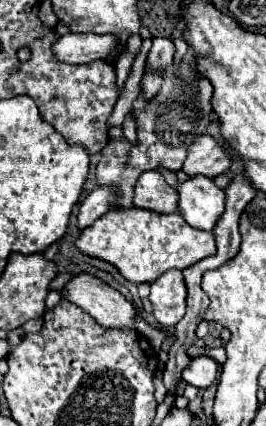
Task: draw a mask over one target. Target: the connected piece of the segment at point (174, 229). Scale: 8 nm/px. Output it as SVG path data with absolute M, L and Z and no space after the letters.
M130 207L104 213L80 233L76 247L86 255L116 265L128 281L152 283L168 269L186 269L196 261L216 253L216 239L212 231L200 231L184 223L180 211L154 213L148 209Z

